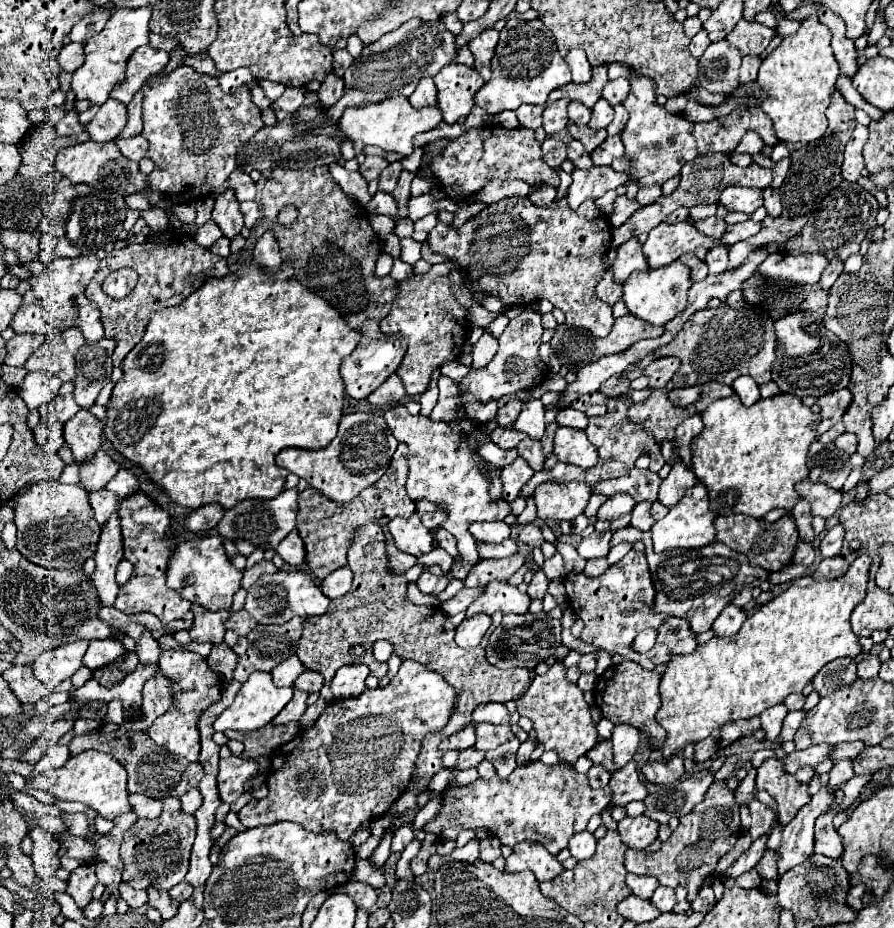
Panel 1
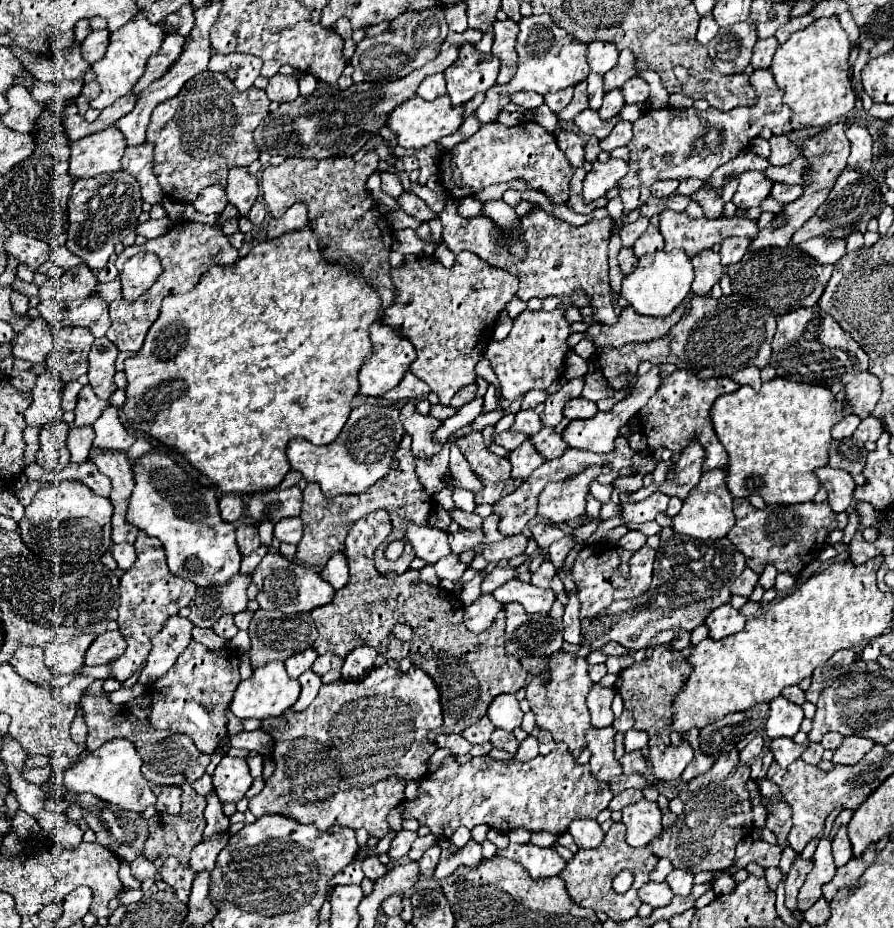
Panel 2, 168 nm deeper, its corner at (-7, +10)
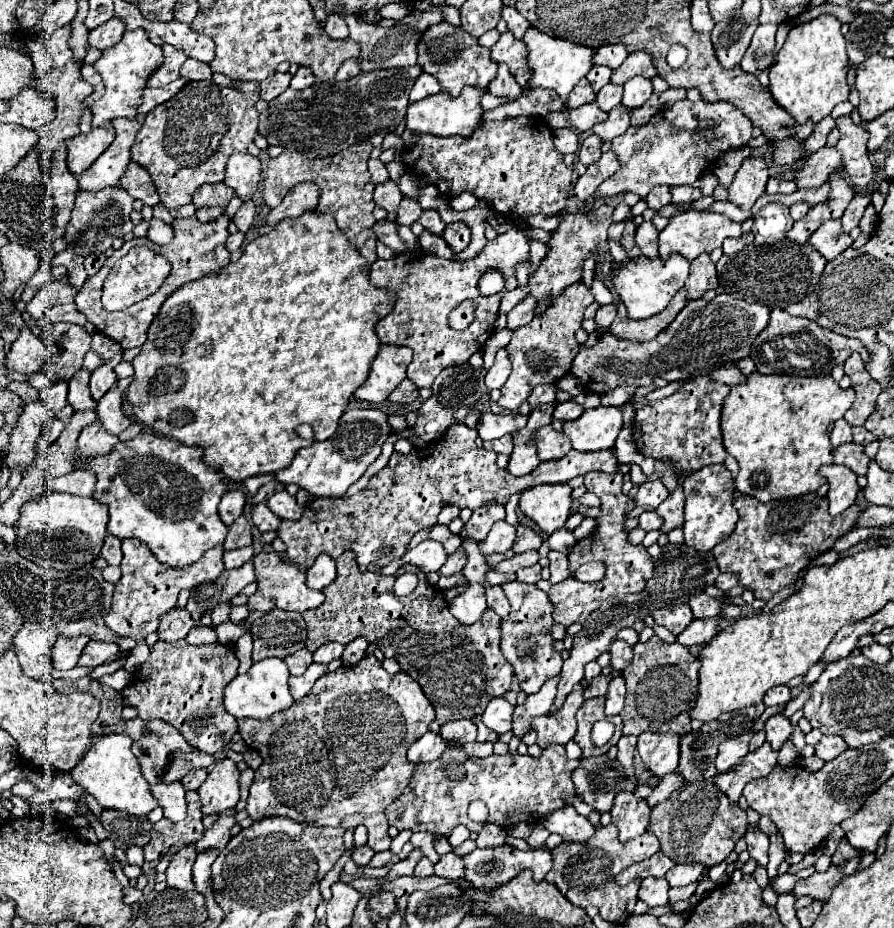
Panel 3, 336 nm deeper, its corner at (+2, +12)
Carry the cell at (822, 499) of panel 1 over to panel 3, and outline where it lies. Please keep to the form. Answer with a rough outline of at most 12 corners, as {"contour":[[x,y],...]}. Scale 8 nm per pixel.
{"contour":[[825,465],[829,513],[855,503],[857,475],[845,465]]}

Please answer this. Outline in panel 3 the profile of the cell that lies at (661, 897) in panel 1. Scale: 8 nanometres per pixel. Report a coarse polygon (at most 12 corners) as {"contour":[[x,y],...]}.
{"contour":[[701,863],[675,865],[665,879],[671,887],[699,881]]}

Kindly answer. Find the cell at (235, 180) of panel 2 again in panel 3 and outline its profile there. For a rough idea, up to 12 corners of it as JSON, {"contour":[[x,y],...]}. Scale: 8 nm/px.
{"contour":[[233,153],[225,185],[251,199],[261,181],[261,159]]}

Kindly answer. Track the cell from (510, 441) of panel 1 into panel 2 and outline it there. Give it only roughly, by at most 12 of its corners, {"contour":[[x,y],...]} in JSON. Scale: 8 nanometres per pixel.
{"contour":[[512,429],[494,433],[506,451],[520,447],[528,435]]}

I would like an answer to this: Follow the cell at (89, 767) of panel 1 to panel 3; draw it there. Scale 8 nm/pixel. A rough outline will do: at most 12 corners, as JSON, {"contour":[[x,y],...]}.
{"contour":[[127,735],[101,737],[71,777],[103,809],[147,815],[151,795]]}

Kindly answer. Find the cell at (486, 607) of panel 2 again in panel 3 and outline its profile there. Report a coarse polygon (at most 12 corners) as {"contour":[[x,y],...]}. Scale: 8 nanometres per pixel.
{"contour":[[469,585],[449,603],[451,615],[463,625],[479,621],[485,589]]}

